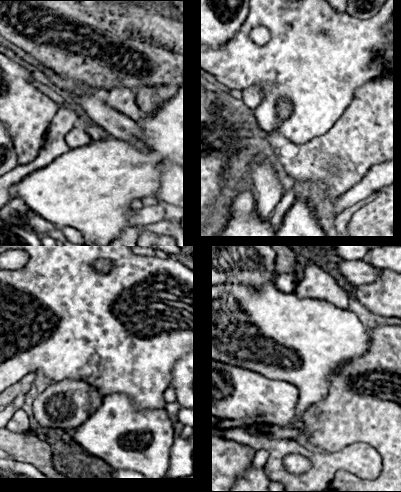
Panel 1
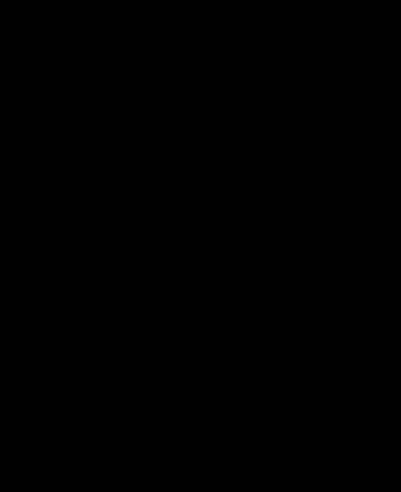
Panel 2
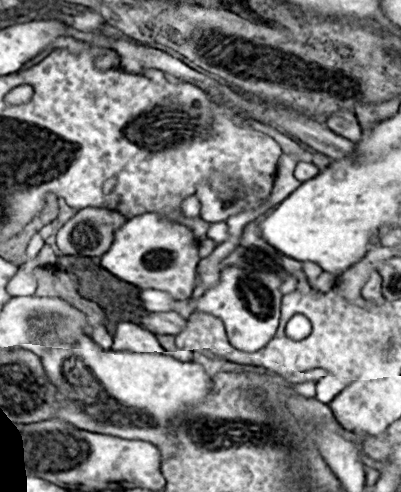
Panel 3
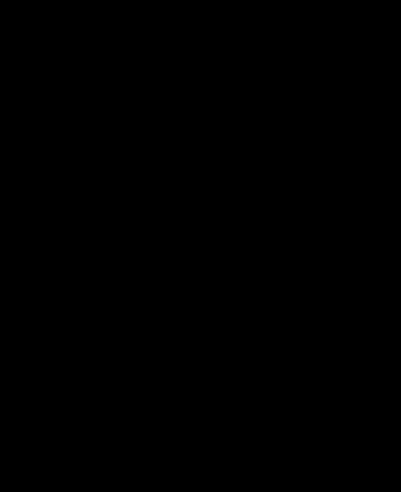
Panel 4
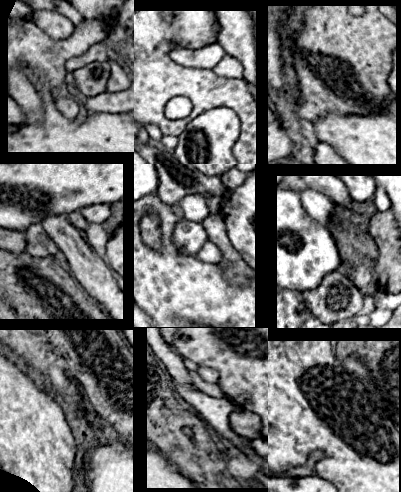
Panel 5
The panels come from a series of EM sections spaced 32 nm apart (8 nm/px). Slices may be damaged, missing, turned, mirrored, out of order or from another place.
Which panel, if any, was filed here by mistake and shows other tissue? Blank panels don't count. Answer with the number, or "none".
none

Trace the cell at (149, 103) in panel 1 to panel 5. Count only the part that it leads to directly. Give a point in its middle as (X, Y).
(9, 240)

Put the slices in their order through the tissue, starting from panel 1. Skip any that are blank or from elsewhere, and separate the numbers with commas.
1, 3, 5

